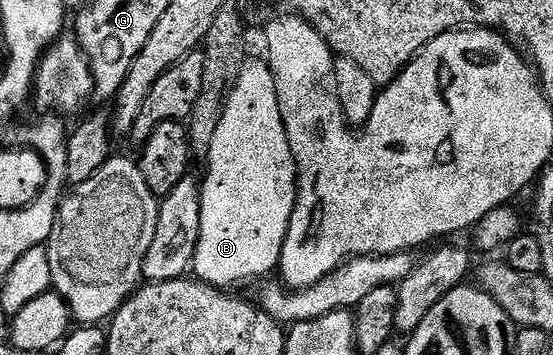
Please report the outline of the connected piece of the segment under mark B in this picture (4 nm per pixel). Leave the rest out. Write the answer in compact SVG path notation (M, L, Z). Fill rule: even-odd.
M261 61L243 62L238 79L226 95L226 107L218 125L218 134L212 136L206 182L204 178L201 183L200 240L194 253L192 270L197 281L219 288L234 288L230 286L237 282L250 282L253 278L262 280L278 270L284 240L288 236L288 224L298 199L298 173L292 148L288 144L284 120L280 116L280 104L276 100L276 82L269 61Z

